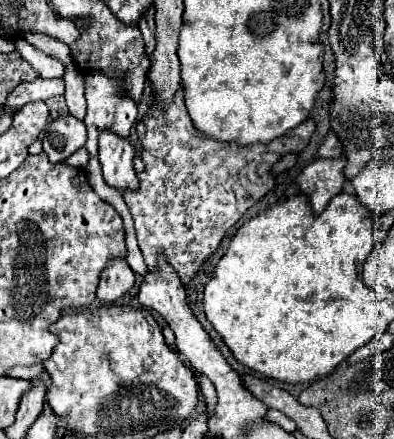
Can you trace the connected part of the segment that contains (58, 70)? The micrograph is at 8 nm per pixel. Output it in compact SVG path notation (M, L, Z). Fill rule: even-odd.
M24 37L16 39L16 51L40 73L40 77L62 77L64 75L64 65L58 59L48 57L42 51L34 49Z

